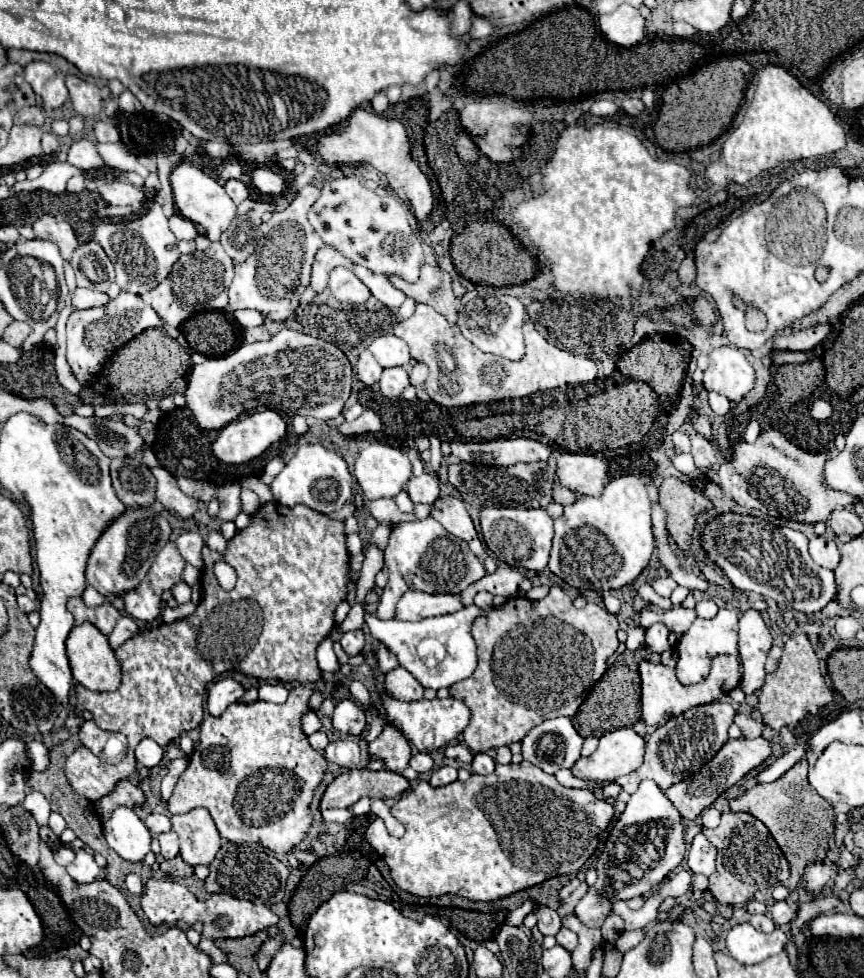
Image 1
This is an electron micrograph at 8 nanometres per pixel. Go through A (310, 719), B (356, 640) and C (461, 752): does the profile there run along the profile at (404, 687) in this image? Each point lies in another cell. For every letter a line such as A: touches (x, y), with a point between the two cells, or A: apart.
A: apart
B: apart
C: apart

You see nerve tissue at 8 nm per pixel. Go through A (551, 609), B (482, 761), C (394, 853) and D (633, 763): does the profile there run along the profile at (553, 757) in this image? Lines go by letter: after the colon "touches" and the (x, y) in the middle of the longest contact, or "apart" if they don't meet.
A: touches (544, 721)
B: apart
C: touches (538, 767)
D: touches (575, 761)

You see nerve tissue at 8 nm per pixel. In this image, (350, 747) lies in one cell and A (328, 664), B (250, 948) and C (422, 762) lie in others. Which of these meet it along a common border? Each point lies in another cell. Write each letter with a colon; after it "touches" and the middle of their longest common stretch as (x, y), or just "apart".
A: apart
B: apart
C: apart

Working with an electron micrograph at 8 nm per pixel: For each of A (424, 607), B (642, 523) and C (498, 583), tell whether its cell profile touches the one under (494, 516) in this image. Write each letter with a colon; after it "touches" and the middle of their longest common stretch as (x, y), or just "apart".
A: apart
B: touches (551, 542)
C: touches (508, 565)

